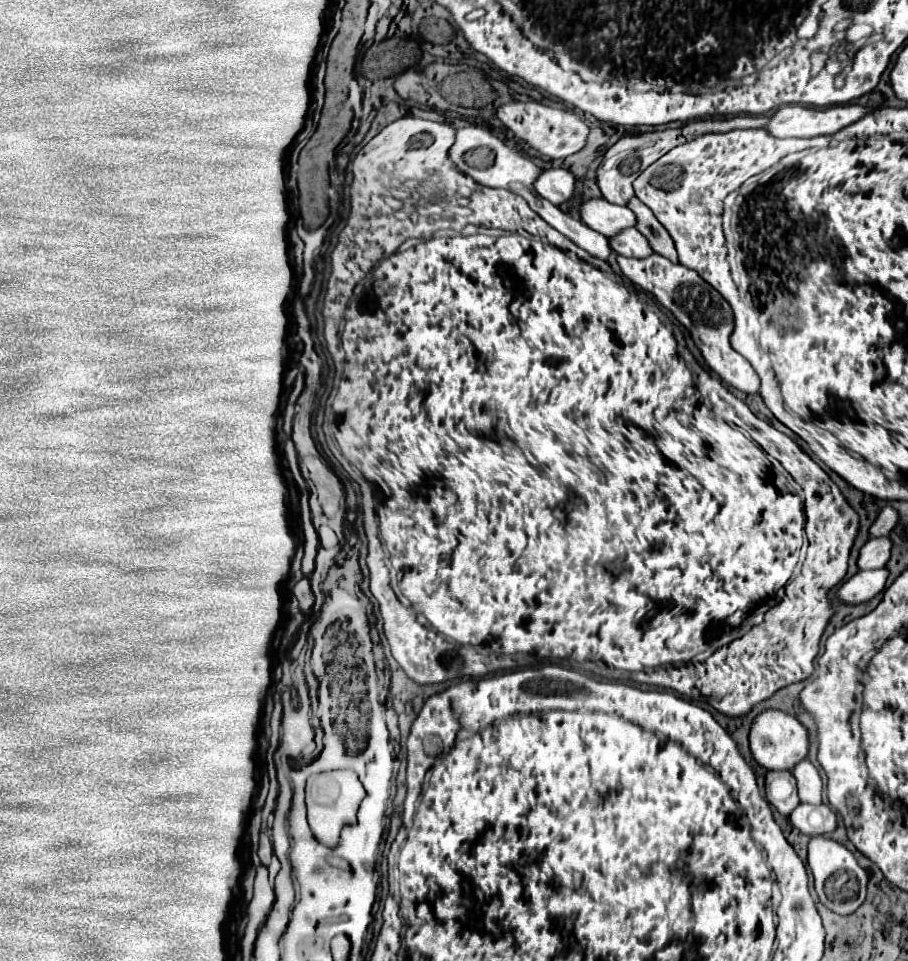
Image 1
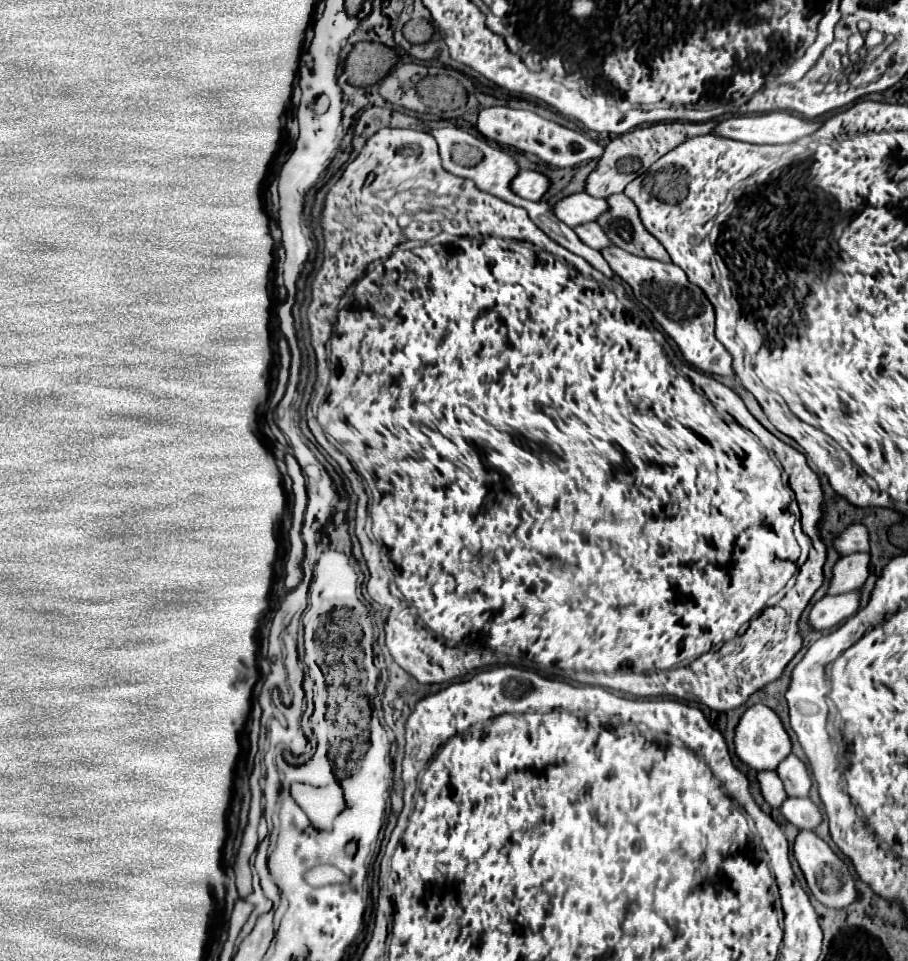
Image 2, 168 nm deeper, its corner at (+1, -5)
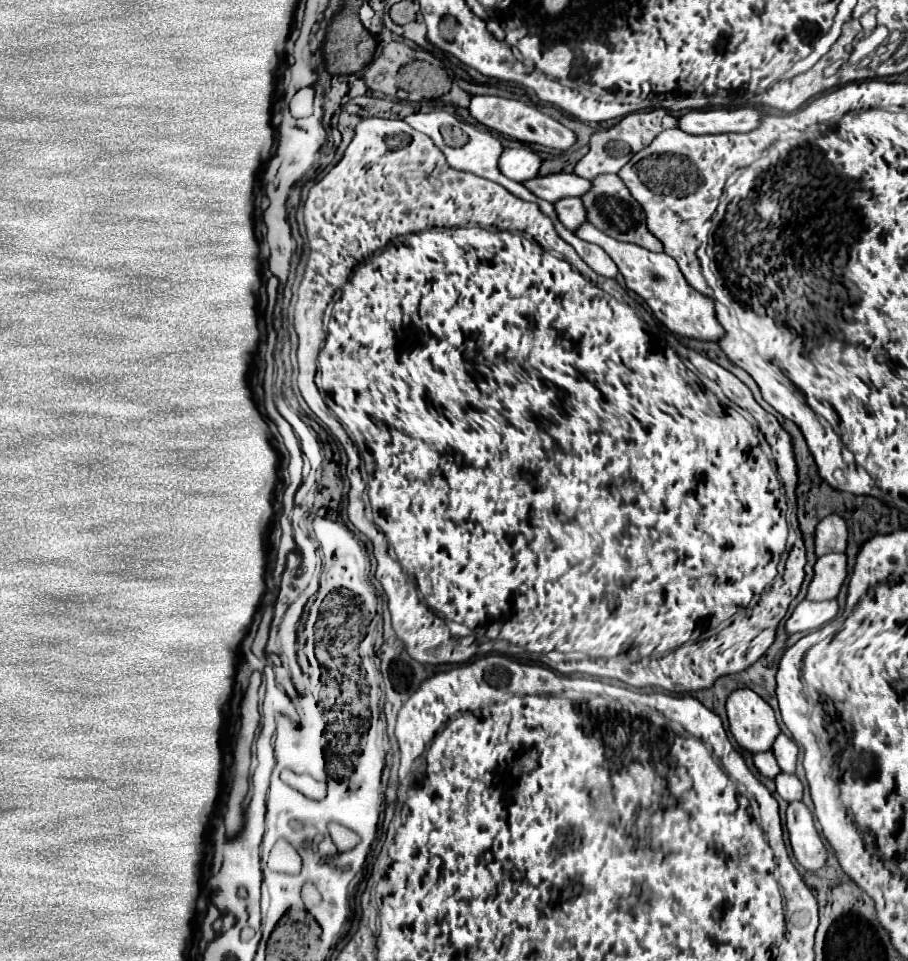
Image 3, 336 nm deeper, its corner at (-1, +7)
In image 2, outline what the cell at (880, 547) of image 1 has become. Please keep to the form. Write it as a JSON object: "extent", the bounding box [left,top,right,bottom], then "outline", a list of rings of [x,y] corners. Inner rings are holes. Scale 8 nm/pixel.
{"extent":[827,554,869,596],"outline":[[[849,554],[839,558],[833,566],[833,578],[829,582],[827,594],[835,596],[861,588],[867,580],[867,566],[869,554]]]}

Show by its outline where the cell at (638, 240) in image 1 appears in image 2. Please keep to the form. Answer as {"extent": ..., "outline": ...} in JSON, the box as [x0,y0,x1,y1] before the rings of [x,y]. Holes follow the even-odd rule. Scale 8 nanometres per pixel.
{"extent":[573,222,611,250],"outline":[[[593,222],[591,224],[577,226],[577,228],[573,228],[573,232],[577,234],[577,238],[581,238],[583,244],[587,244],[587,246],[591,246],[595,250],[601,250],[605,246],[611,246],[611,242],[605,236],[605,232],[597,224],[593,224]]]}

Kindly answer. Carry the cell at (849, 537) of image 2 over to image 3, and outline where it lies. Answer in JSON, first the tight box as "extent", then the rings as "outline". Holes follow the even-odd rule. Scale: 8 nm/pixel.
{"extent":[815,514,849,556],"outline":[[[831,514],[817,524],[815,530],[815,546],[817,556],[829,552],[845,552],[849,540],[849,526],[839,514]]]}

